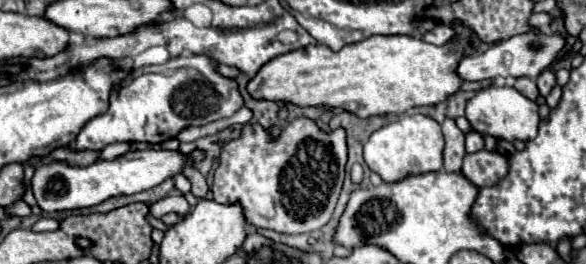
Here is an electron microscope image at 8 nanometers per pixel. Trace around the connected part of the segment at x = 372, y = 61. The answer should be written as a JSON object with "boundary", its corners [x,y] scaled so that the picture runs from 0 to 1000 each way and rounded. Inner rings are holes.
{"boundary":[[[642,133],[580,193],[529,170],[454,239],[427,307],[423,345],[437,375],[587,413],[618,443],[693,428],[703,405],[747,398],[785,345],[788,299],[778,261],[802,193],[805,155],[788,133],[758,170],[734,170],[700,133]]]}

